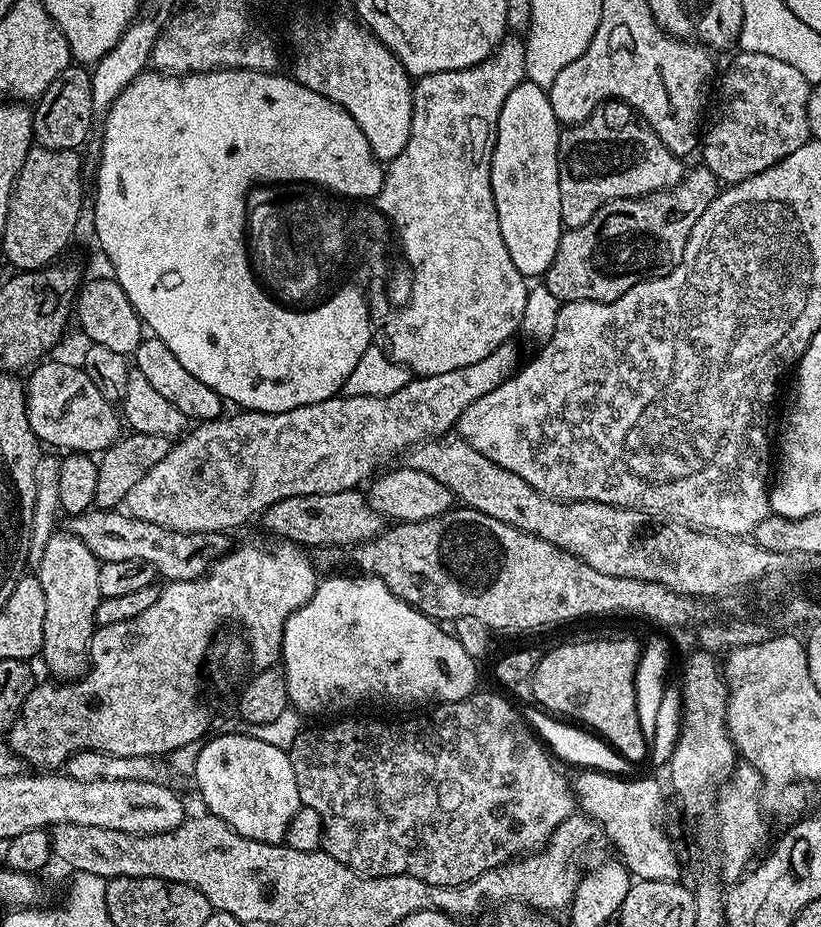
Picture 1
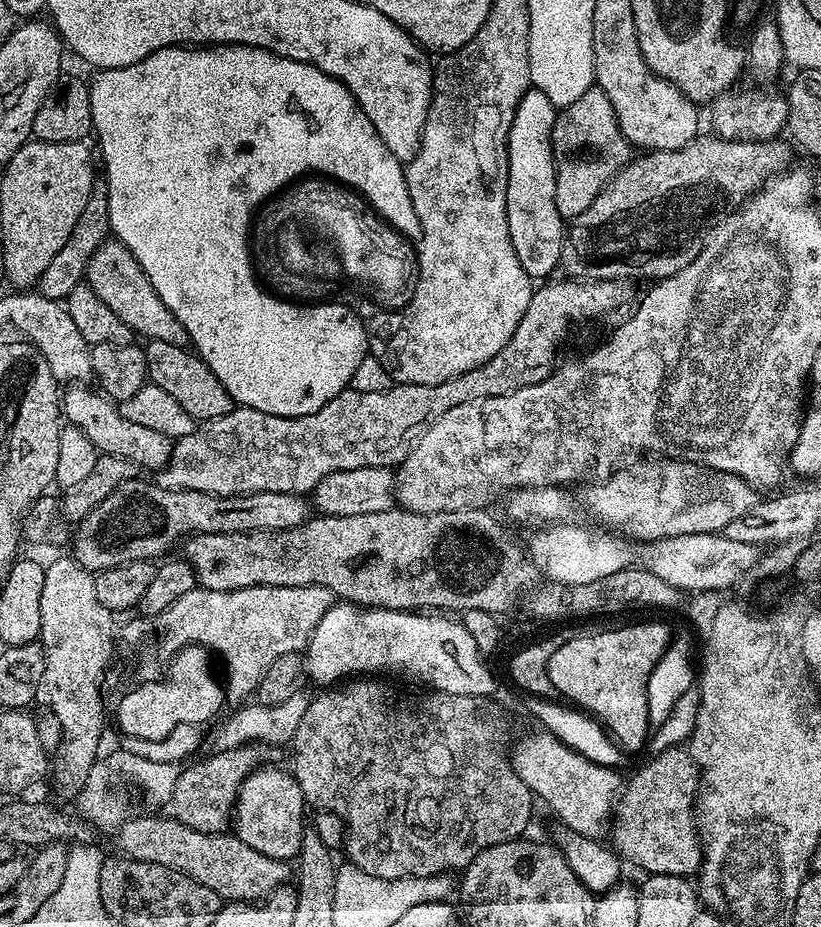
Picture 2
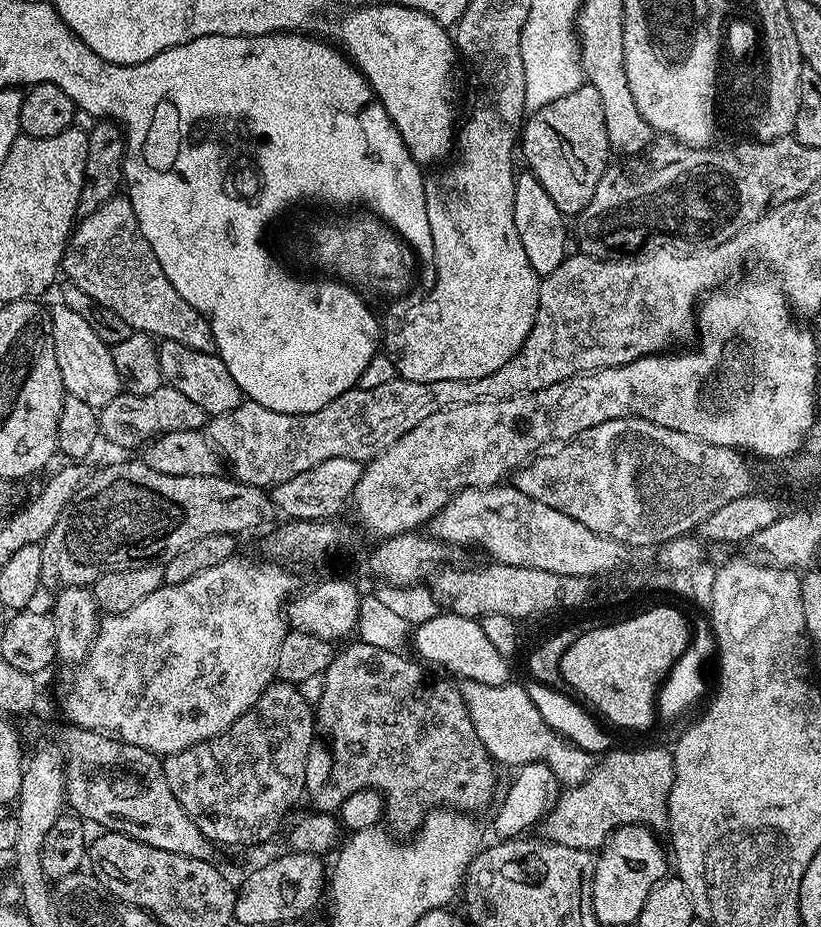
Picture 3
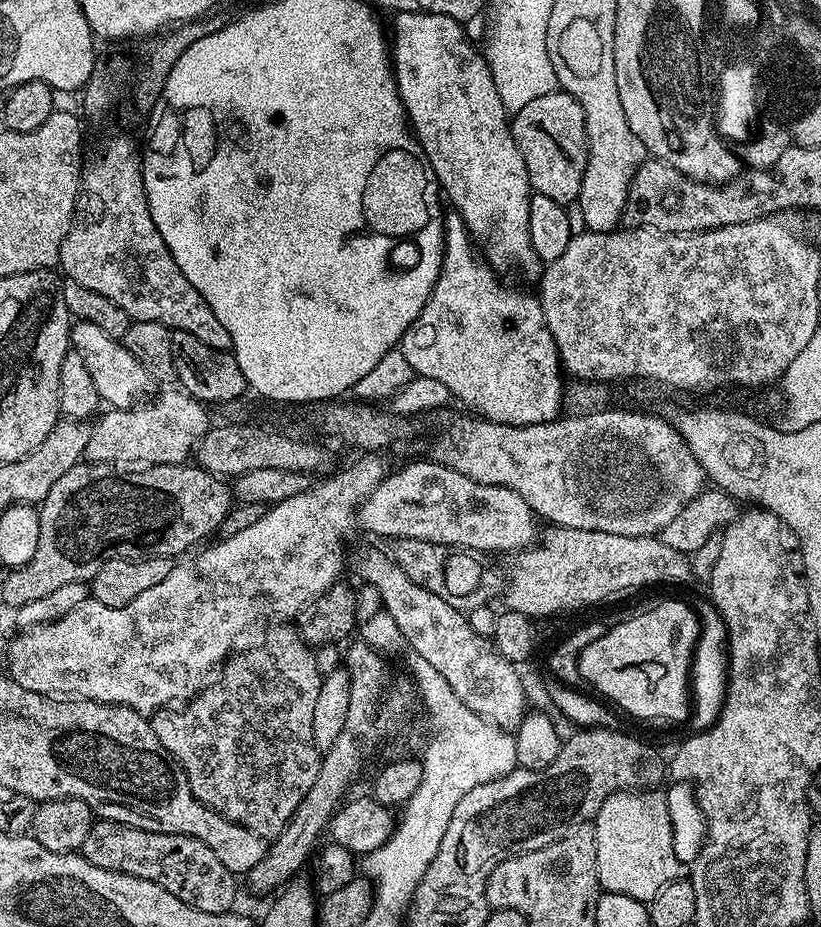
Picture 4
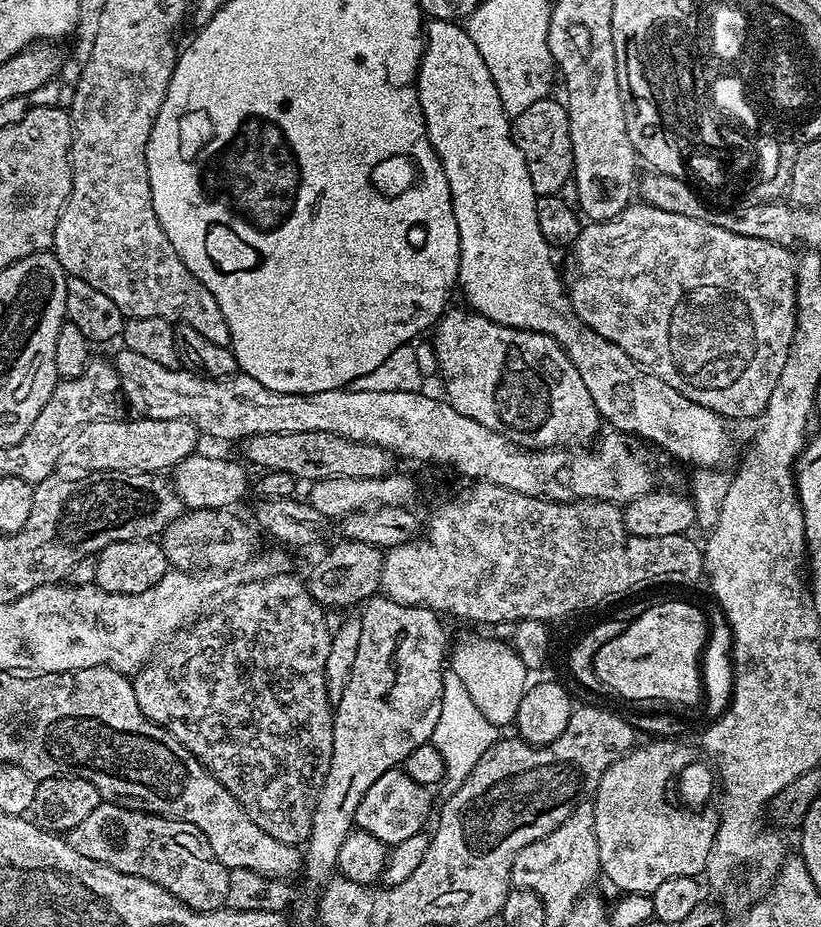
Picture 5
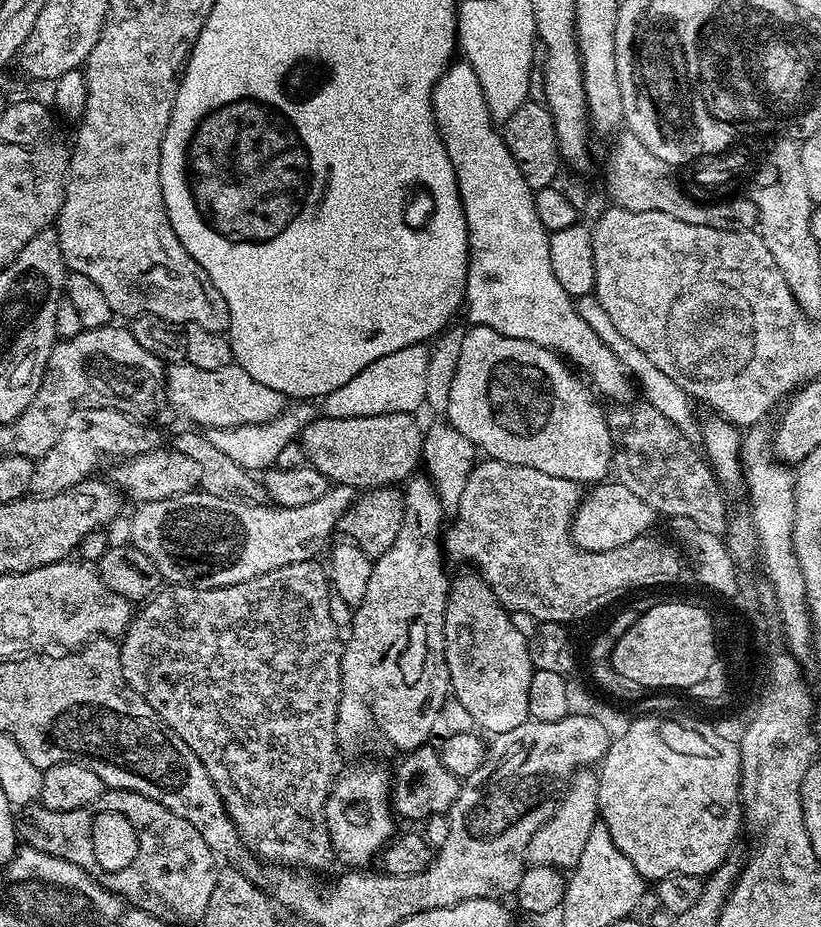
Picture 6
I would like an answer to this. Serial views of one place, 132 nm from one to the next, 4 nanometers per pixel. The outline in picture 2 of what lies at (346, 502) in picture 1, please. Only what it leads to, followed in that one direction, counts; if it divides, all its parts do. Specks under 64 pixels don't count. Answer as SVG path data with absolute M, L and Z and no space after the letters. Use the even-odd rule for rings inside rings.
M133 478L125 480L122 486L118 486L118 490L114 490L114 494L110 494L110 498L106 498L106 502L102 502L94 510L90 510L87 518L79 521L77 528L80 529L76 528L74 532L74 544L76 542L74 558L83 568L87 568L89 572L95 574L135 560L155 561L168 554L163 554L163 552L170 551L176 543L179 545L182 538L193 536L196 533L277 532L302 526L309 518L309 501L298 492L251 492L245 496L215 496L198 490L164 488L158 482L152 481L151 484L148 480Z

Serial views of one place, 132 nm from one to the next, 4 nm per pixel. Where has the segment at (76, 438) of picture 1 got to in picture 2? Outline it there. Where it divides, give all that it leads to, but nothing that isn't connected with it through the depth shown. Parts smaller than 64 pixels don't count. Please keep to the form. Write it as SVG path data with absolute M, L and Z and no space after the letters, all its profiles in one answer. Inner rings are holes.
M68 386L63 389L63 419L71 427L82 430L82 434L90 438L97 453L122 458L137 469L166 468L172 457L173 437L162 434L159 430L149 430L146 426L138 426L138 422L130 422L130 418L122 415L119 407L103 392L95 387L92 387L93 389L88 387L92 386Z

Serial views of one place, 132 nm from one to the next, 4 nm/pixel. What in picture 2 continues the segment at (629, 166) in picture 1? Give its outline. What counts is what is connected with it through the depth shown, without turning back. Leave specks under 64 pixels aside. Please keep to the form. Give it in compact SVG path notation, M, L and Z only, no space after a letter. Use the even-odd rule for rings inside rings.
M594 86L586 90L586 94L578 98L578 102L570 102L570 106L559 109L552 131L552 153L556 163L558 214L570 222L578 214L582 214L582 210L586 210L586 206L590 206L590 202L598 198L600 191L624 169L629 160L633 159L634 148L618 126L618 118L614 114L614 106L610 106L610 98L606 98L599 86Z

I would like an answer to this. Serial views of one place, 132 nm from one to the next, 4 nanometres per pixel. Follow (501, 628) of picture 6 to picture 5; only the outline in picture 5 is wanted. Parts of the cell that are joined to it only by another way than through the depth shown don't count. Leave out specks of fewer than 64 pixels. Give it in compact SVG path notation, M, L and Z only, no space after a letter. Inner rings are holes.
M482 636L464 638L451 647L450 670L461 679L475 706L492 725L503 728L515 723L520 702L530 682L530 670L509 643Z

